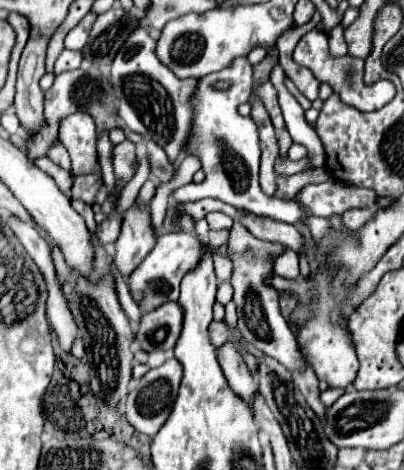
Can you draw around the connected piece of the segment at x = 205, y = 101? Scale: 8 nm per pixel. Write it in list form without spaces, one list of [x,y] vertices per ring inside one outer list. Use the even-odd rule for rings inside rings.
[[[236,57],[228,67],[222,71],[204,75],[198,81],[198,87],[192,95],[192,129],[190,137],[186,141],[188,155],[196,155],[202,163],[202,171],[206,173],[206,181],[202,183],[190,183],[188,185],[188,199],[184,201],[198,201],[204,197],[220,199],[224,203],[230,203],[238,209],[252,211],[256,215],[274,217],[292,225],[305,223],[314,239],[324,239],[330,235],[330,221],[321,217],[310,215],[306,209],[302,209],[296,201],[284,203],[278,201],[278,197],[266,197],[258,185],[258,165],[260,165],[260,137],[258,137],[258,125],[250,117],[242,117],[238,113],[238,105],[248,101],[252,93],[252,65],[248,57]],[[214,81],[230,81],[232,87],[228,91],[216,91],[212,89]]]

